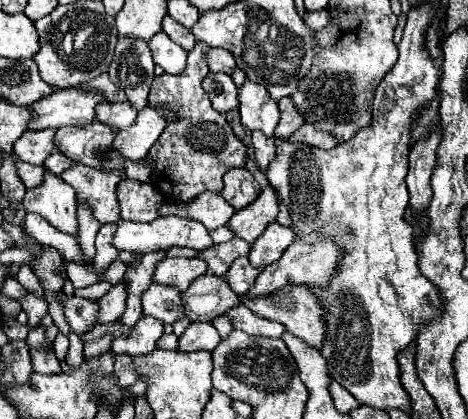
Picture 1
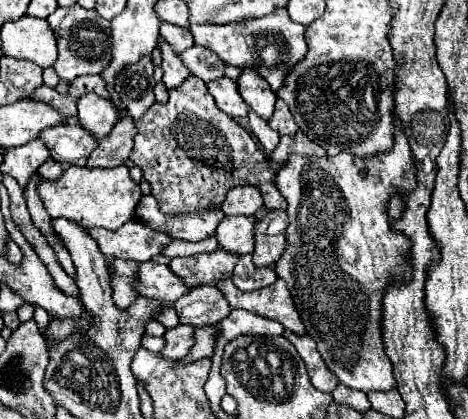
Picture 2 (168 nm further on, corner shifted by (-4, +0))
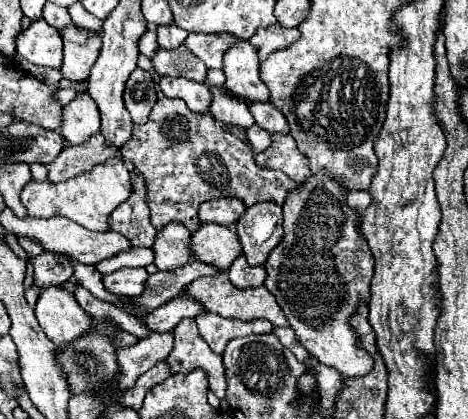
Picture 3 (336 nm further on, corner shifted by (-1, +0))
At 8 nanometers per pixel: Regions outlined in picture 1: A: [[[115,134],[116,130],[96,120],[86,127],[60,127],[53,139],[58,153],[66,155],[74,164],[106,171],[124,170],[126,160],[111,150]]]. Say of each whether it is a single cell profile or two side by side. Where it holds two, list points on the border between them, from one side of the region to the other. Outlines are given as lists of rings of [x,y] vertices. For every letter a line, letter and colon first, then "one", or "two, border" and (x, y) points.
A: one

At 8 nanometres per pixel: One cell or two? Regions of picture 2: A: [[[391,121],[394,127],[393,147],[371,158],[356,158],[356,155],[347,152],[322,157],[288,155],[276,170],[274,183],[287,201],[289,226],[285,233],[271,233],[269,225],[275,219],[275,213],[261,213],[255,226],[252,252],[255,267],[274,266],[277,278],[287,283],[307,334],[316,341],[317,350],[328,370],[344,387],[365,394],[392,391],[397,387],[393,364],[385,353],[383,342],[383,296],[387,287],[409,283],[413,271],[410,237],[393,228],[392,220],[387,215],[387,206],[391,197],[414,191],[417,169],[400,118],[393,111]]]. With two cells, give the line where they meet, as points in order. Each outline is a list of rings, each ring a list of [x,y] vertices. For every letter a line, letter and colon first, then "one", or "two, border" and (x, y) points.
A: two, border (285, 233), (286, 246), (274, 266)

